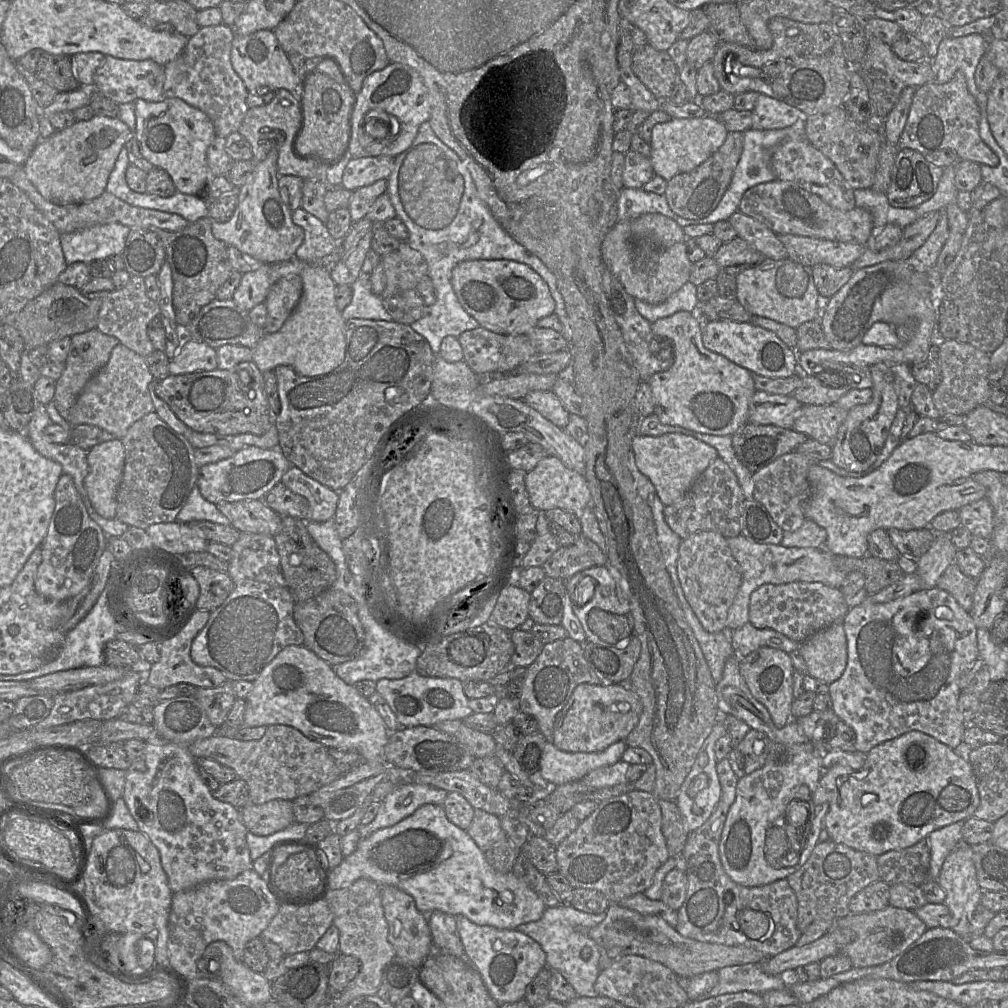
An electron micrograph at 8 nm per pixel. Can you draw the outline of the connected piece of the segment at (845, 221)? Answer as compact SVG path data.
M774 180L749 188L741 198L738 211L763 223L777 235L799 235L862 246L868 246L874 235L873 218L868 210L855 207L841 211L789 181Z

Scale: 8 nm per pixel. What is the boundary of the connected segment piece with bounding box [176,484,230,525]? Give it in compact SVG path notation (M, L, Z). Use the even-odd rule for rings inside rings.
M197 484L191 490L176 521L180 523L210 521L222 525L230 524L229 520L218 510L216 504L209 502L201 495Z

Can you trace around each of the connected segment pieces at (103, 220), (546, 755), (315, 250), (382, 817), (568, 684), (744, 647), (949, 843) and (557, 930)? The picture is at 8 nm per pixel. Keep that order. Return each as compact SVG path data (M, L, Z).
M20 166L10 178L10 181L29 197L36 208L54 225L60 234L75 232L95 225L111 223L120 223L128 226L130 229L150 230L150 228L160 228L174 232L182 230L190 224L178 214L129 205L107 191L104 191L99 197L89 202L76 205L58 205L52 203L46 200L28 180L24 166Z
M619 740L599 752L566 752L547 741L540 760L540 773L555 786L580 781L589 772L621 760L627 747L625 740Z
M302 207L292 211L293 222L302 227L304 241L295 253L295 258L305 263L317 263L338 249L338 243L329 233L325 223Z
M400 783L381 802L375 819L357 829L361 838L393 826L425 804L442 805L448 792L425 784Z
M568 637L545 644L536 660L527 668L522 686L519 710L533 716L540 731L547 740L551 740L556 715L568 702L574 689L582 683L601 685L602 679L586 661L583 645Z
M749 622L733 631L728 631L733 648L733 655L742 659L759 649L770 647L789 654L797 651L799 643L771 629L757 629Z
M958 821L934 830L928 838L930 846L930 867L928 881L937 881L946 857L962 842L961 830L964 821Z
M560 904L546 908L539 920L521 924L515 928L540 944L546 954L546 967L559 971L574 988L578 997L595 997L594 984L601 970L598 945L588 936L590 928L606 918L606 912L588 914L570 904Z

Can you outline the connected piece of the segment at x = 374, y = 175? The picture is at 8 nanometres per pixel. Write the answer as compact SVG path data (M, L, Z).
M377 156L353 158L346 165L341 186L350 192L388 179L395 165L395 157Z

